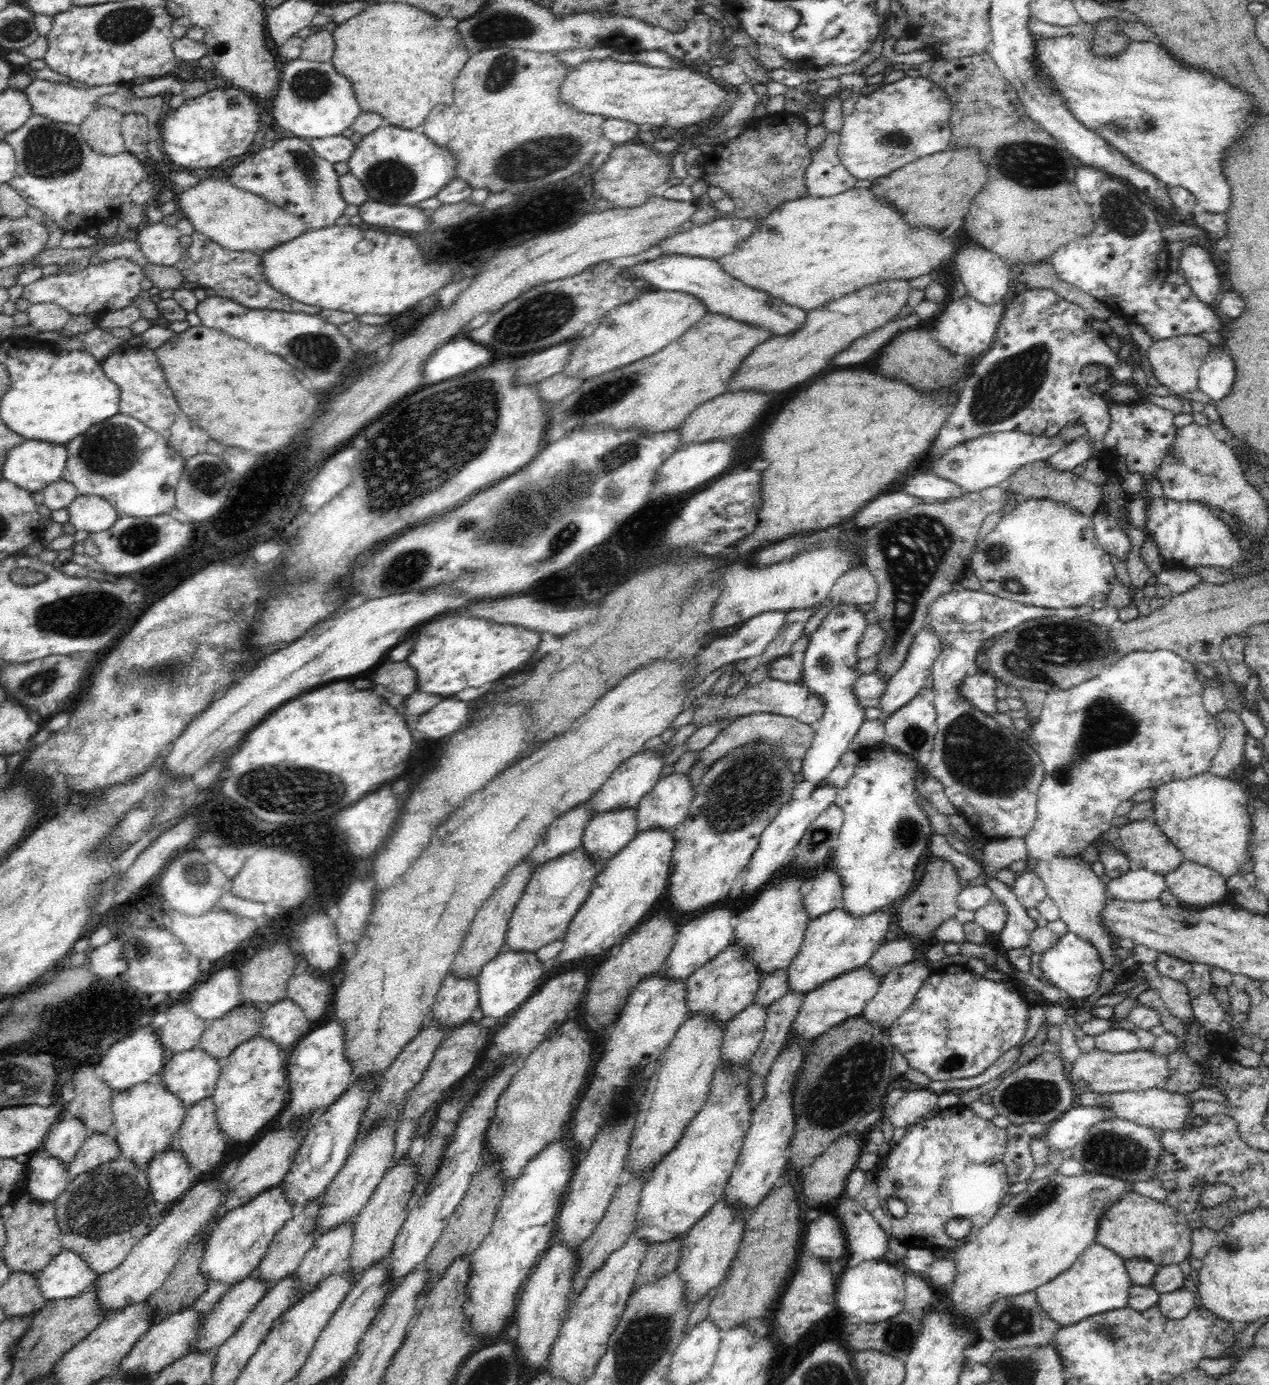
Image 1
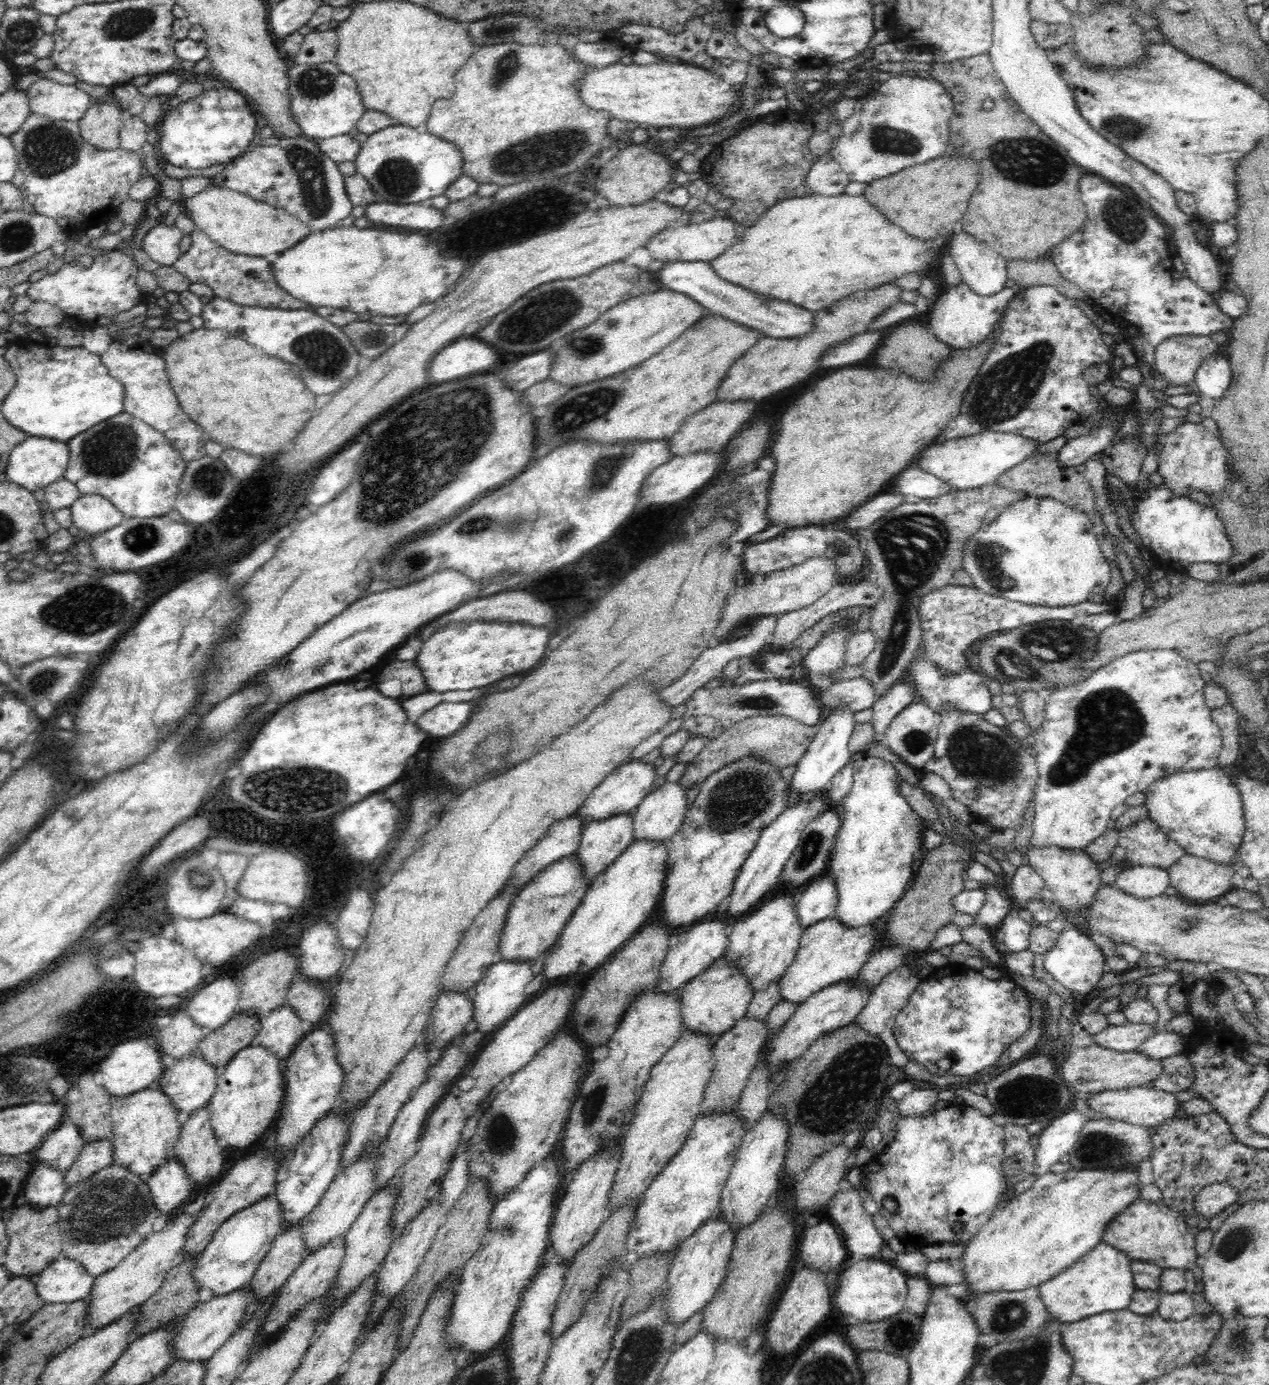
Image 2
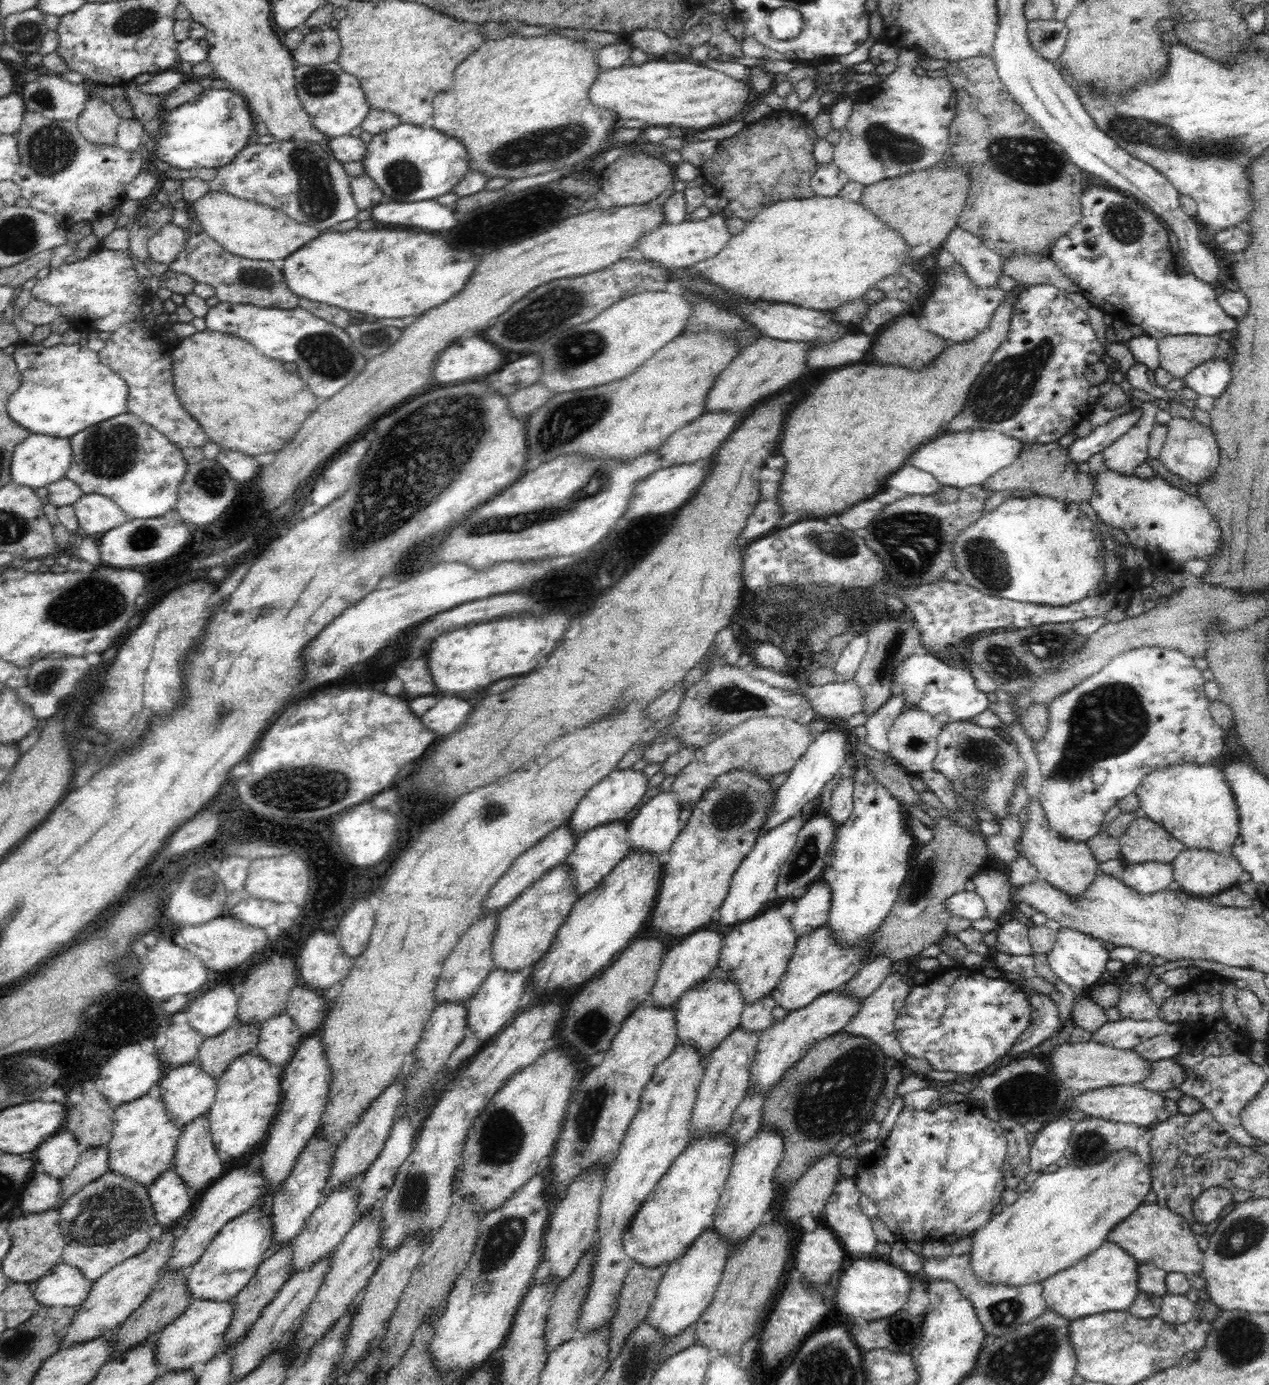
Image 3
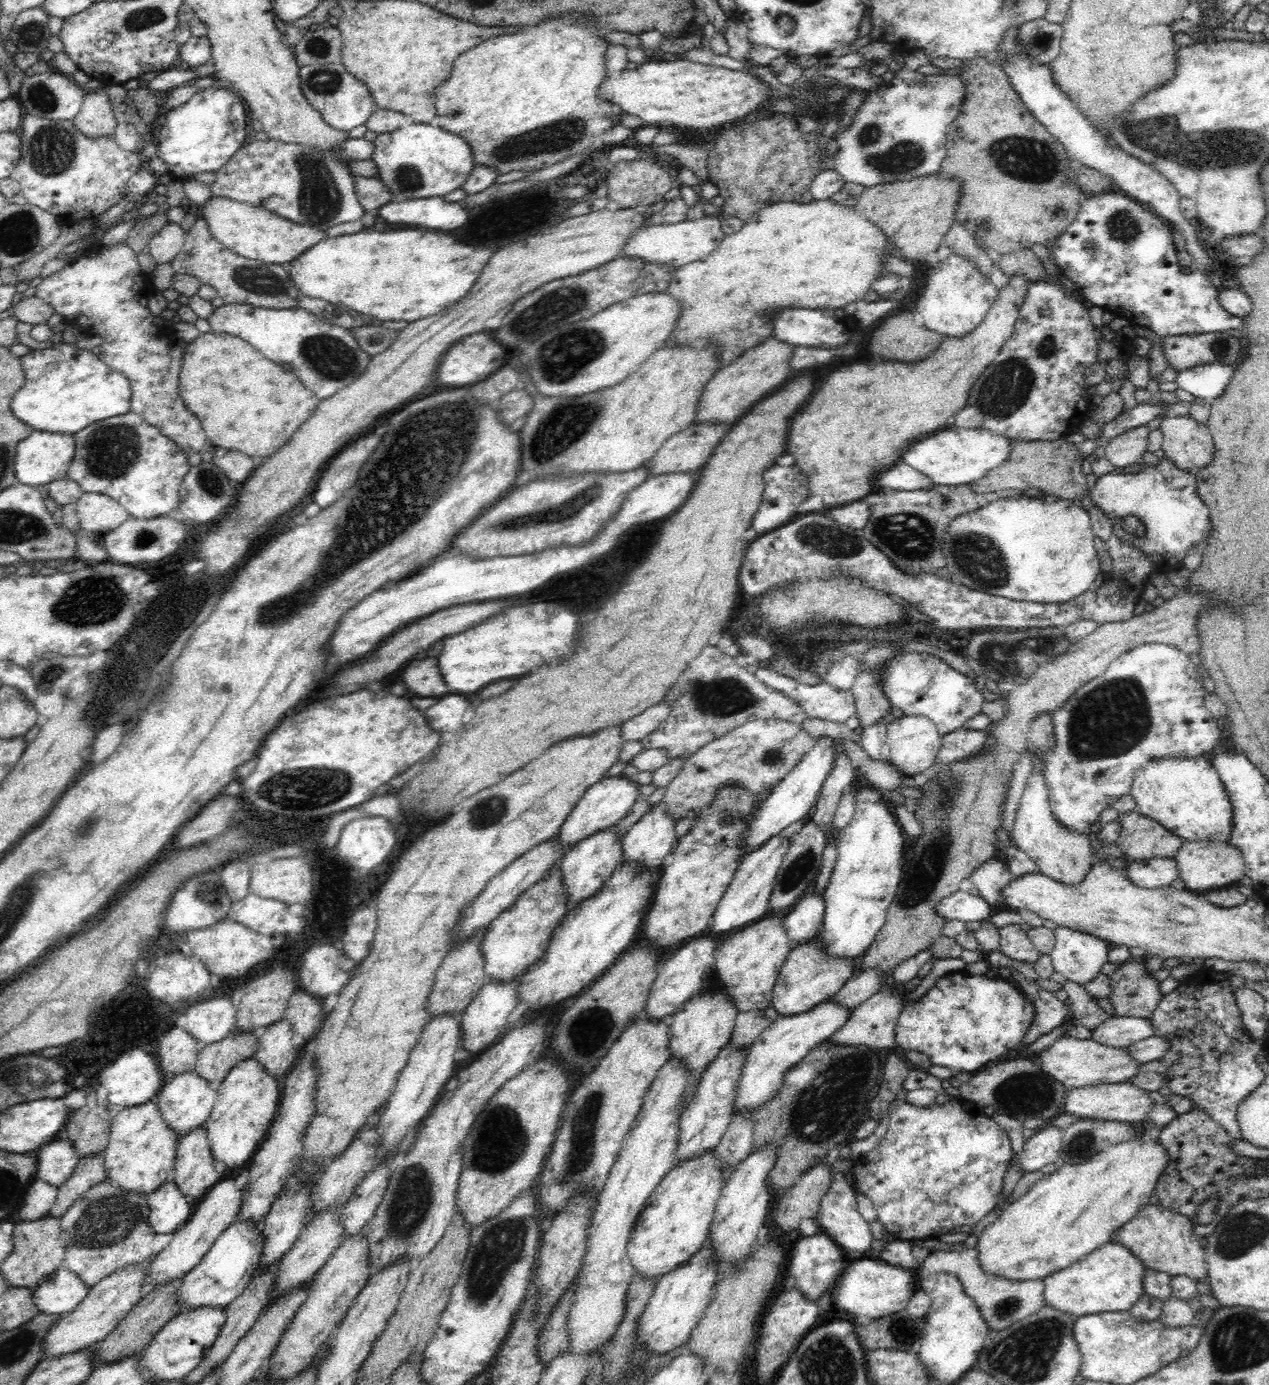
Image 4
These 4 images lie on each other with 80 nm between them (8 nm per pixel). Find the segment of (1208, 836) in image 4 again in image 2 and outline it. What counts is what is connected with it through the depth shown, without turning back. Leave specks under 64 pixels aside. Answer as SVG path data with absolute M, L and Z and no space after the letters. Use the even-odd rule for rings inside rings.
M1217 766L1208 770L1182 770L1156 778L1148 789L1145 806L1151 819L1184 849L1184 853L1222 865L1235 864L1245 834L1244 808L1240 790L1229 771Z

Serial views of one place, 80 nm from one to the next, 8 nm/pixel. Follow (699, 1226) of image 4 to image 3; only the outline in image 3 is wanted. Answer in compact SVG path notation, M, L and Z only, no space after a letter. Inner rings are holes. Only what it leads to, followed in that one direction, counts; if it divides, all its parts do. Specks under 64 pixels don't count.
M728 1130L696 1135L647 1194L623 1234L623 1249L633 1262L646 1267L668 1266L701 1232L713 1226L717 1202L735 1157L727 1134Z

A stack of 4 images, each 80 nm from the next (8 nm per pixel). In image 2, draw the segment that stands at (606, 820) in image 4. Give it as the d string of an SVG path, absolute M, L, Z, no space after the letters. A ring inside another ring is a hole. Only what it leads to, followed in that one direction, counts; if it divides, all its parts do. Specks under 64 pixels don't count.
M631 759L617 766L604 780L592 790L588 799L576 812L584 826L590 822L598 822L606 818L632 813L644 801L646 795L651 794L656 780L657 763L644 763L640 759Z

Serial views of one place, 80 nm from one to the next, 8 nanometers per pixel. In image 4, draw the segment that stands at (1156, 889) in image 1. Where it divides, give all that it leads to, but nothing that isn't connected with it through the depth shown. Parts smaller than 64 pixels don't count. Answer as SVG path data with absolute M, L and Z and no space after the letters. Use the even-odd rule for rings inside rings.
M1152 858L1131 863L1128 864L1124 876L1140 888L1154 890L1170 886L1170 882L1178 878L1176 858Z

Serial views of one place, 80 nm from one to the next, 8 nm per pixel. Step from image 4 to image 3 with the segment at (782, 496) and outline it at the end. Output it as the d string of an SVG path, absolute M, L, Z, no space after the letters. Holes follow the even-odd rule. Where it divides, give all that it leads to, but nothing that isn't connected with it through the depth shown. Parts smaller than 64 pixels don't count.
M765 466L760 469L760 496L753 513L746 519L744 530L739 534L739 538L747 540L746 545L776 530L776 522L784 516L777 504L780 474L780 470L768 470Z

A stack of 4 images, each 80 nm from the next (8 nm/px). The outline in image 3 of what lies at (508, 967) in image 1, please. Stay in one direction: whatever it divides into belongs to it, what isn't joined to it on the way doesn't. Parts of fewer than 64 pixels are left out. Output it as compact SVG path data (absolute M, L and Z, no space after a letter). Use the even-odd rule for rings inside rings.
M531 968L520 969L515 971L506 971L504 969L492 969L482 986L475 992L475 995L466 1002L466 1022L479 1040L480 1046L487 1039L492 1039L496 1034L511 1022L520 1012L518 1002L524 994L528 978L531 974Z

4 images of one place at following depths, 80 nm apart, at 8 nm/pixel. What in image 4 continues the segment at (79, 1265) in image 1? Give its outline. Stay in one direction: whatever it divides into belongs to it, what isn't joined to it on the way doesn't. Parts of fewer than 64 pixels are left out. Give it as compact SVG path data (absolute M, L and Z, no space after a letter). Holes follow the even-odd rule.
M61 1265L33 1291L33 1302L42 1314L64 1317L78 1307L90 1290L80 1277Z

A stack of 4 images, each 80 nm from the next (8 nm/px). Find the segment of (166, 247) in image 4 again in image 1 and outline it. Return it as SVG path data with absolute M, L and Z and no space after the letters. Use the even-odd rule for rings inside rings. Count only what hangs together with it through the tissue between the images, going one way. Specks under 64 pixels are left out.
M161 221L145 223L135 231L133 239L139 243L148 262L158 266L175 266L185 252L180 245L180 237L180 231L175 226Z

